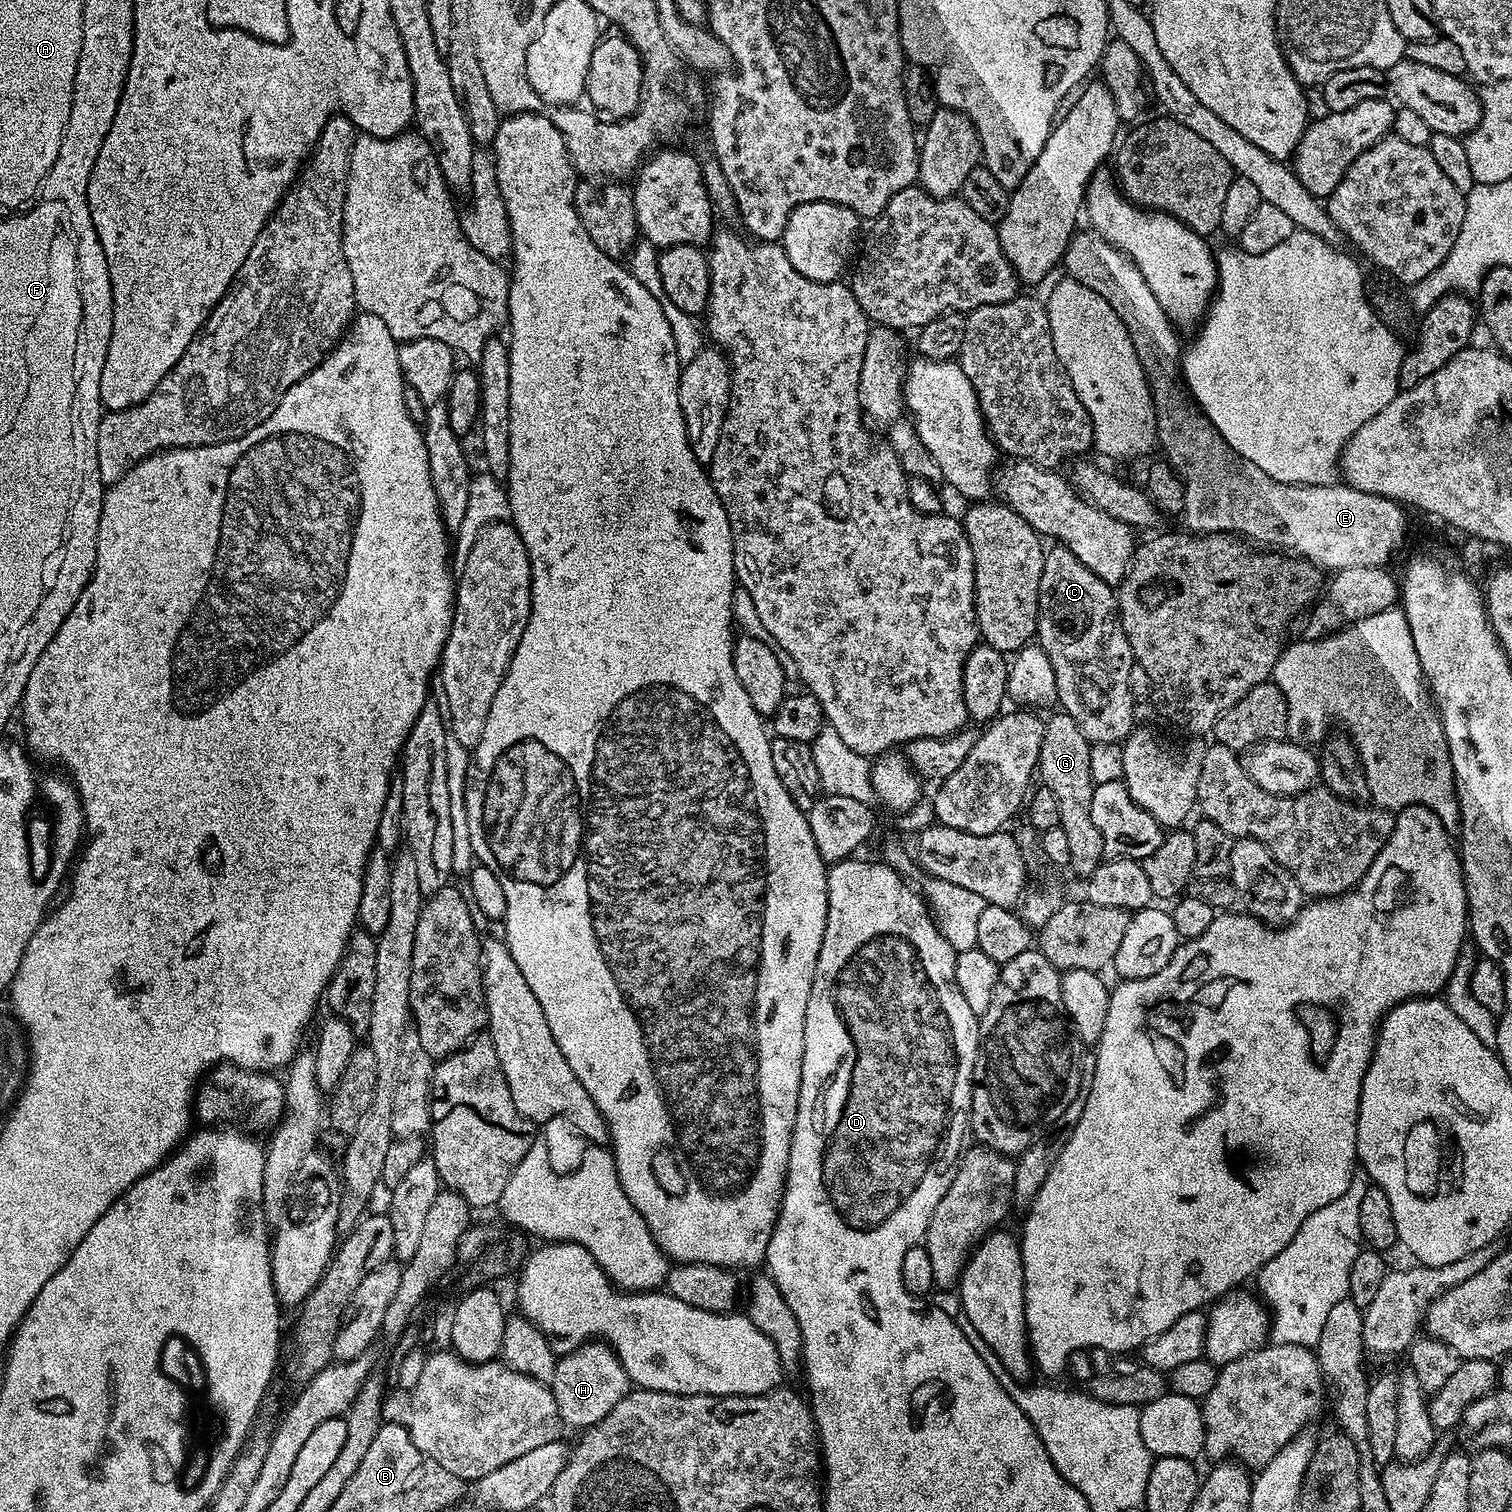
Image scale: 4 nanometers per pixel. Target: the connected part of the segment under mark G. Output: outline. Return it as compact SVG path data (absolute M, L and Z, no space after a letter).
M1063 710L1053 711L1052 714L1052 717L1047 717L1044 725L1038 776L1044 779L1041 780L1043 787L1049 788L1058 802L1059 828L1066 830L1069 843L1070 862L1067 867L1080 880L1086 880L1104 856L1102 836L1098 833L1098 826L1094 826L1094 818L1090 818L1090 798L1094 787L1090 770L1093 745L1089 744L1070 714Z

